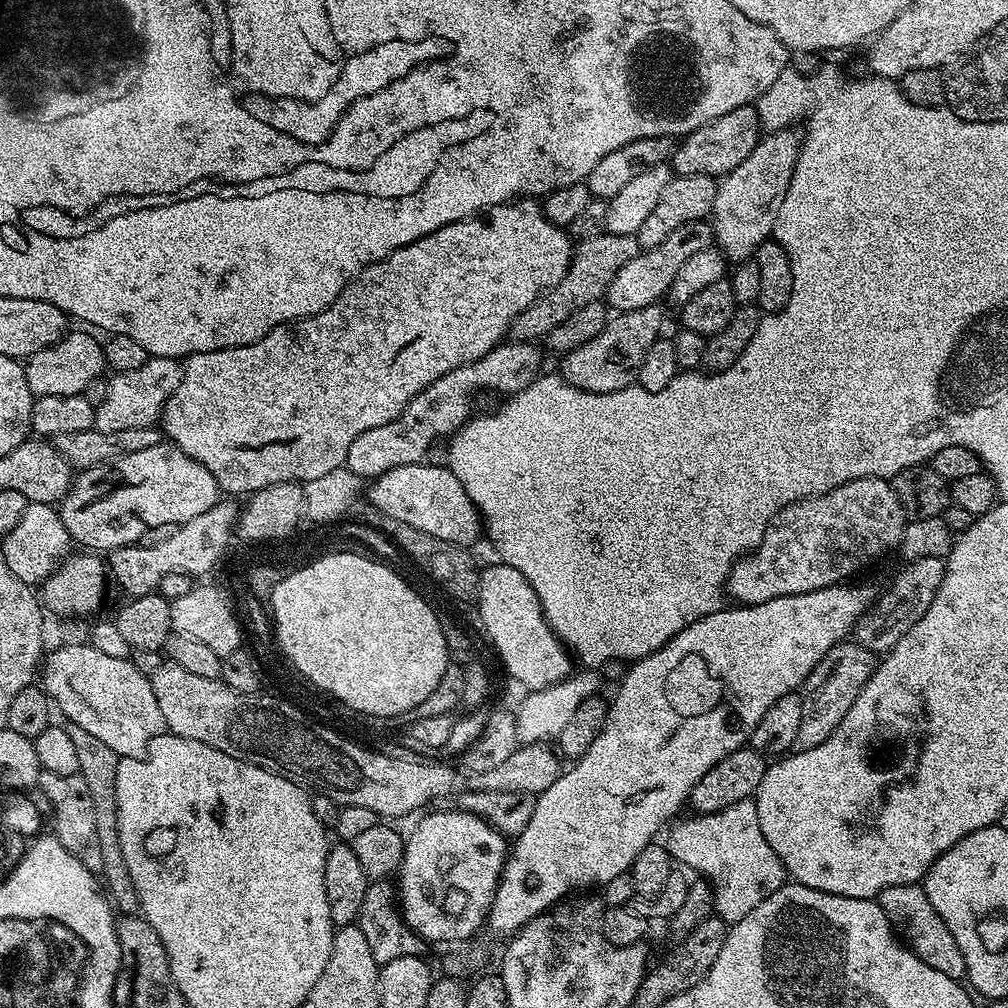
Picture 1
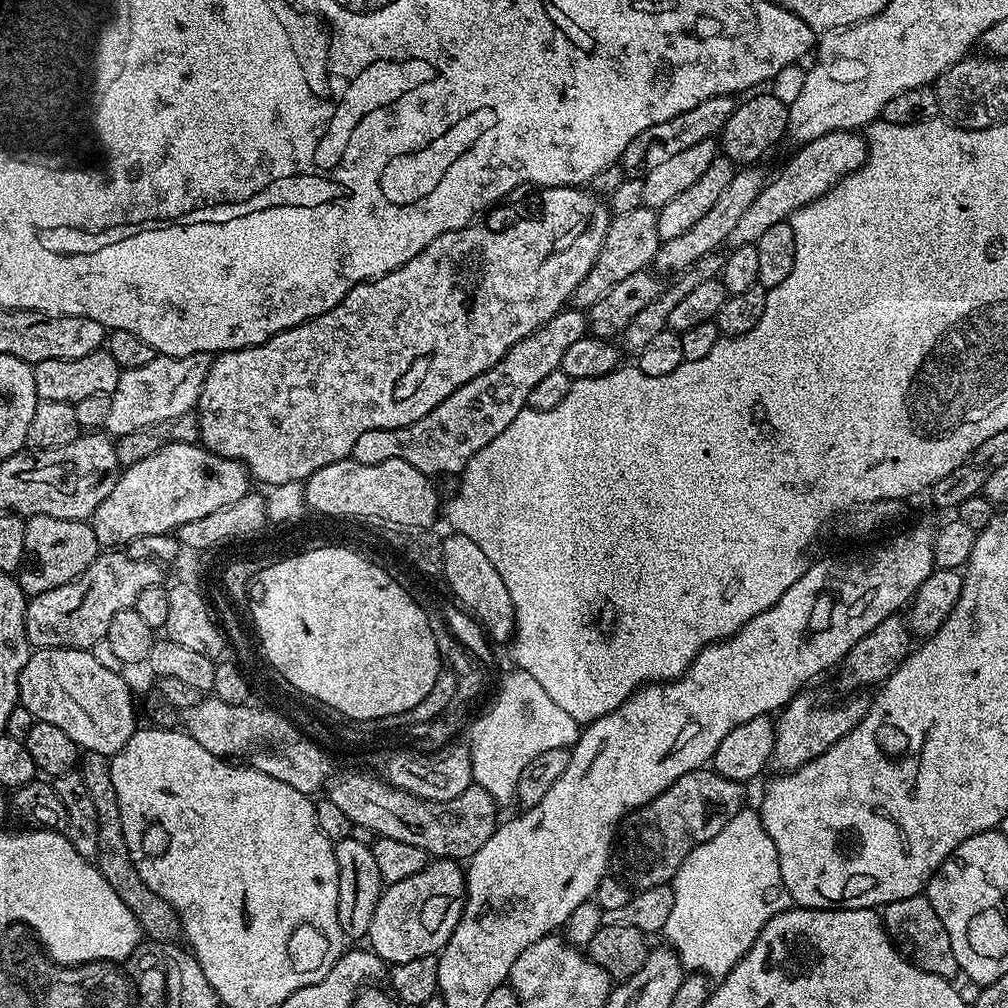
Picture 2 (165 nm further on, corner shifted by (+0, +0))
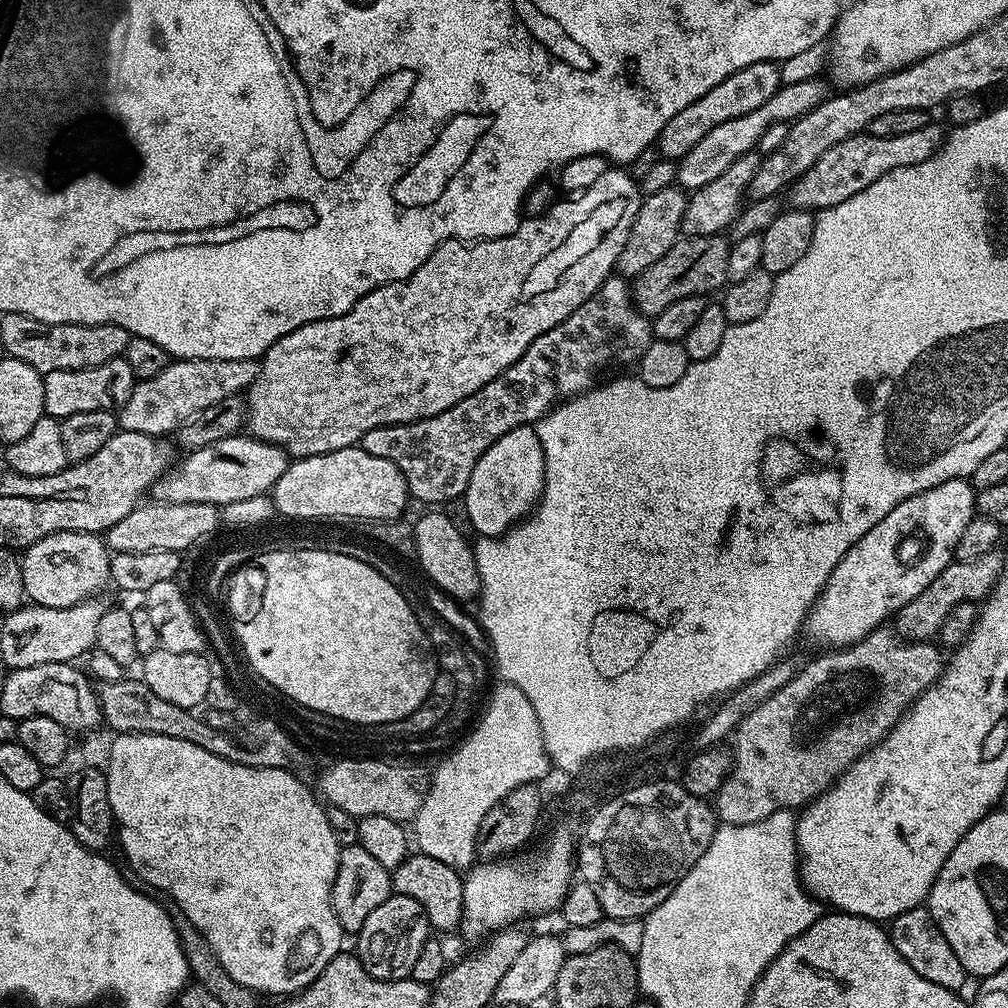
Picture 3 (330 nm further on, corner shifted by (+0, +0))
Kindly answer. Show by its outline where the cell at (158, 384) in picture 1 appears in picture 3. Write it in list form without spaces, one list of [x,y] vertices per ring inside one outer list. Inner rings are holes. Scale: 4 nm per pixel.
[[[173,359],[162,370],[162,374],[154,374],[154,378],[137,379],[134,390],[130,394],[130,402],[118,409],[118,424],[125,432],[150,434],[161,438],[175,433],[186,421],[196,419],[197,414],[206,410],[206,406],[214,406],[214,402],[222,402],[222,398],[243,393],[260,377],[262,364],[260,360],[177,360]]]

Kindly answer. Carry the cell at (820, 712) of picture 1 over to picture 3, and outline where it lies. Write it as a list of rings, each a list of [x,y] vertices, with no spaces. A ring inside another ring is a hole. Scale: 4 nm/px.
[[[993,550],[981,554],[979,558],[953,559],[952,563],[946,566],[946,570],[942,570],[942,574],[938,574],[938,578],[934,578],[934,582],[930,582],[930,586],[926,586],[922,594],[918,594],[918,598],[906,602],[906,606],[902,606],[902,610],[896,613],[895,631],[908,642],[931,641],[939,633],[942,622],[946,622],[946,614],[950,614],[954,606],[962,602],[976,604],[987,600],[996,579],[1000,577],[1001,570],[1006,567],[1006,560],[998,553],[999,551]]]

